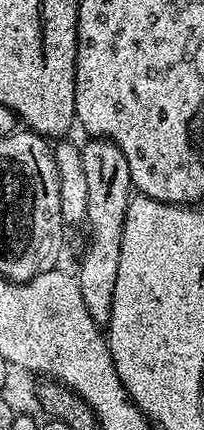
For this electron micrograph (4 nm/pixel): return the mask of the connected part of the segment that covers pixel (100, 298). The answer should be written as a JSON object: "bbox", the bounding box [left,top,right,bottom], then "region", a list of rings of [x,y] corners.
{"bbox":[76,138,132,328],"region":[[[90,138],[81,143],[84,180],[88,184],[88,208],[85,225],[90,226],[90,243],[82,254],[82,263],[76,269],[80,297],[88,316],[100,328],[110,325],[112,300],[116,292],[116,272],[120,272],[120,244],[126,219],[126,209],[132,197],[128,162],[124,154],[109,138]]]}

